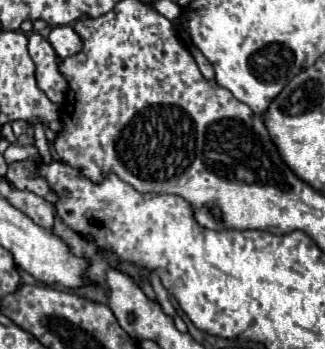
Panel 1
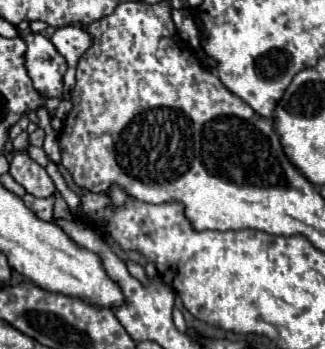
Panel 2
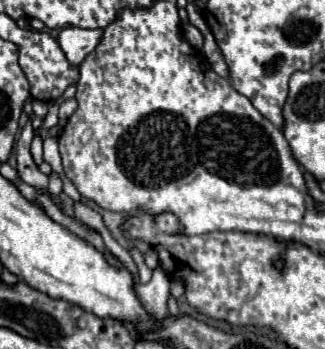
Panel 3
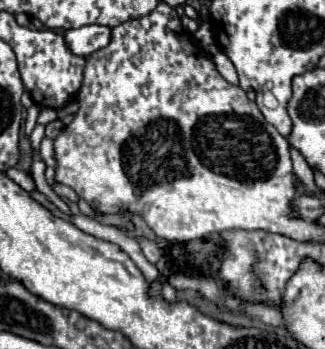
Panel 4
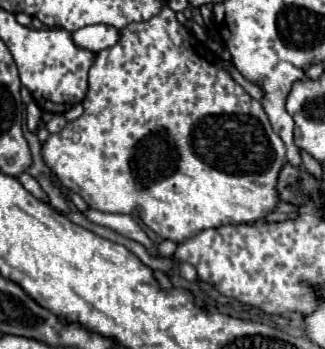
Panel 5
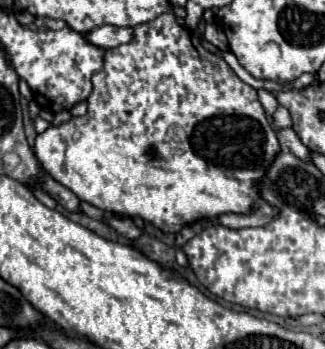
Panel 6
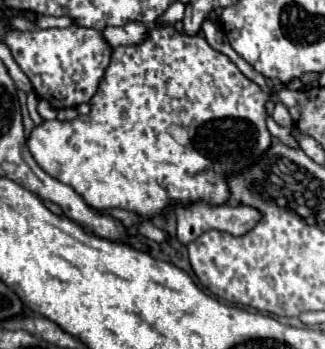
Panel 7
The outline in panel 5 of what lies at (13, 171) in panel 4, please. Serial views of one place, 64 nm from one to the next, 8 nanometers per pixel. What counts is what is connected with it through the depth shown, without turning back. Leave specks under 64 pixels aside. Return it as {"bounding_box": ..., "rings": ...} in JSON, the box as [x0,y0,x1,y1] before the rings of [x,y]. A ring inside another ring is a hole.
{"bounding_box":[18,172,48,202],"rings":[[[24,172],[24,174],[20,174],[18,176],[18,180],[20,180],[20,184],[30,192],[30,194],[34,194],[38,200],[44,200],[44,202],[48,202],[48,196],[46,196],[46,192],[42,190],[42,186],[28,174],[28,172]]]}

